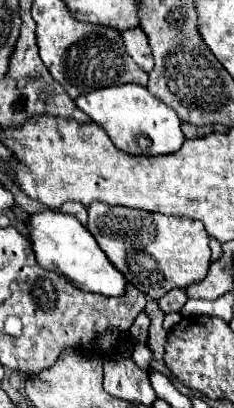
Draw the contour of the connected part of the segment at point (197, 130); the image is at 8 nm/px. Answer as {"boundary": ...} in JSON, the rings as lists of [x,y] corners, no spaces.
{"boundary":[[[183,123],[181,129],[183,129],[183,135],[189,137],[189,139],[193,139],[193,137],[203,137],[203,135],[207,135],[209,131],[213,131],[211,125],[207,125],[207,127],[193,127],[193,125],[189,125],[189,123]]]}

